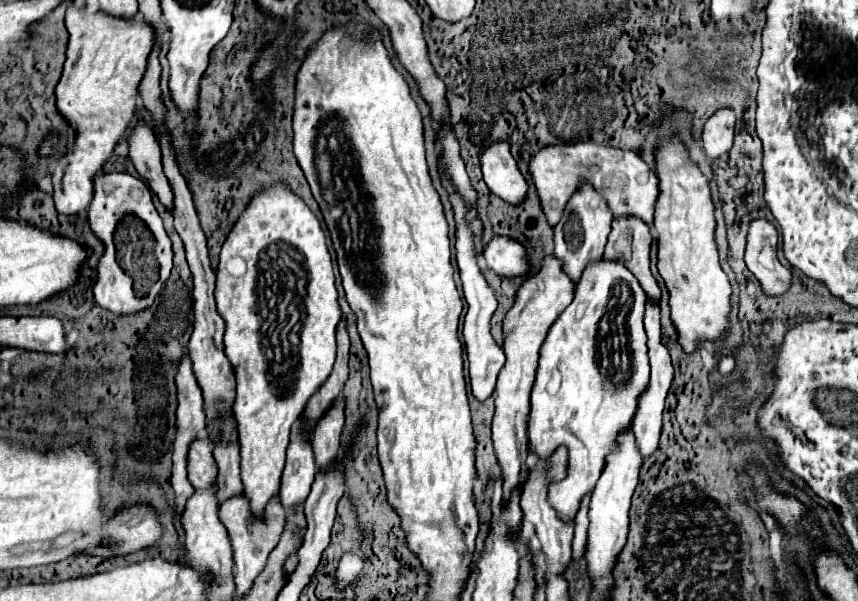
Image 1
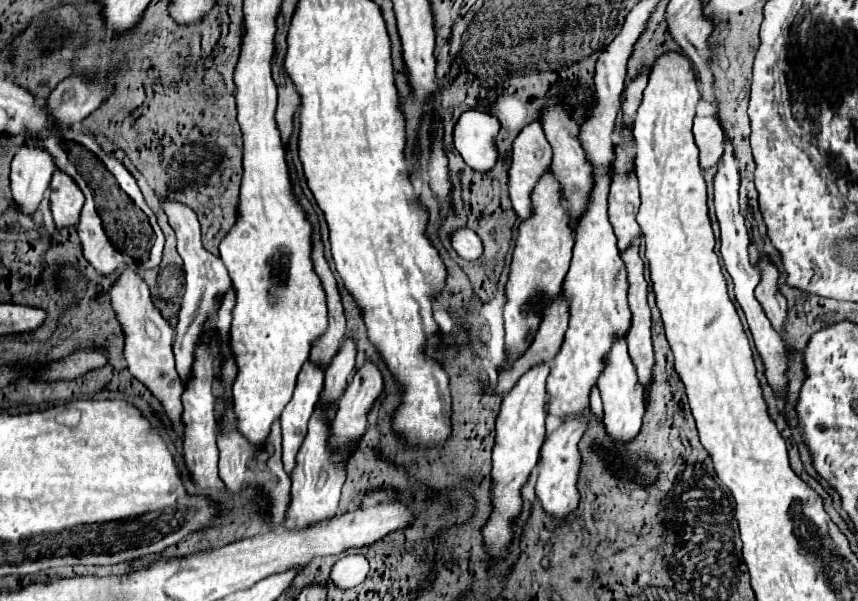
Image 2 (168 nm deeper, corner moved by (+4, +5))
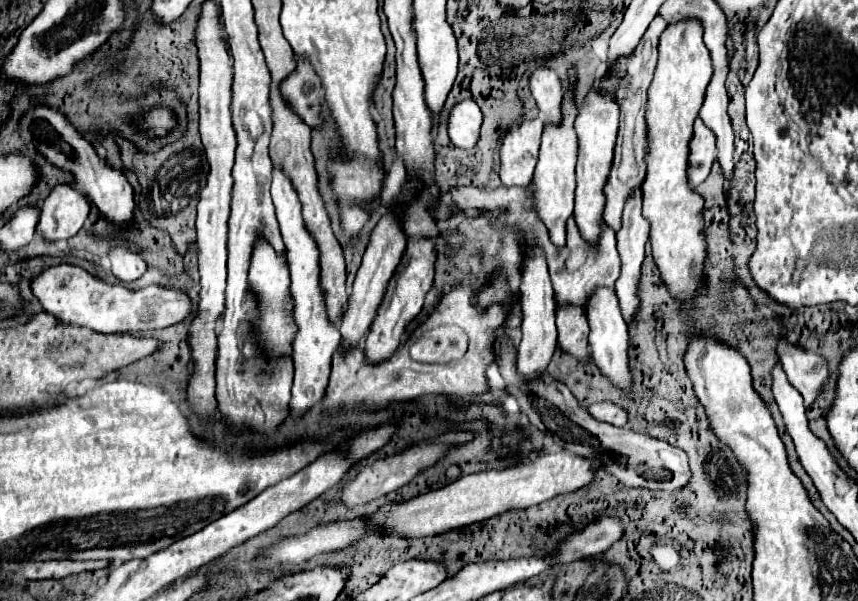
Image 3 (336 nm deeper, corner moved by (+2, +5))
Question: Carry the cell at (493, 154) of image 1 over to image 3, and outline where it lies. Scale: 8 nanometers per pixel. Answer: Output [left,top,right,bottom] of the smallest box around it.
[449,99,483,151]

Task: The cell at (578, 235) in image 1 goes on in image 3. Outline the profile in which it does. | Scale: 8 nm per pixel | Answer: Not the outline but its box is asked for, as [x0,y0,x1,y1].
[531,67,563,125]

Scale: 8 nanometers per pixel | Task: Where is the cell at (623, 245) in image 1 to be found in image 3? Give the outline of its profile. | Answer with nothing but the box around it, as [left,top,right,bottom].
[605,17,665,231]

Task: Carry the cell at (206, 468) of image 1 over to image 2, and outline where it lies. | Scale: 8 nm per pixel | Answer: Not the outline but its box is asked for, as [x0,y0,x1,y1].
[111,267,183,435]

